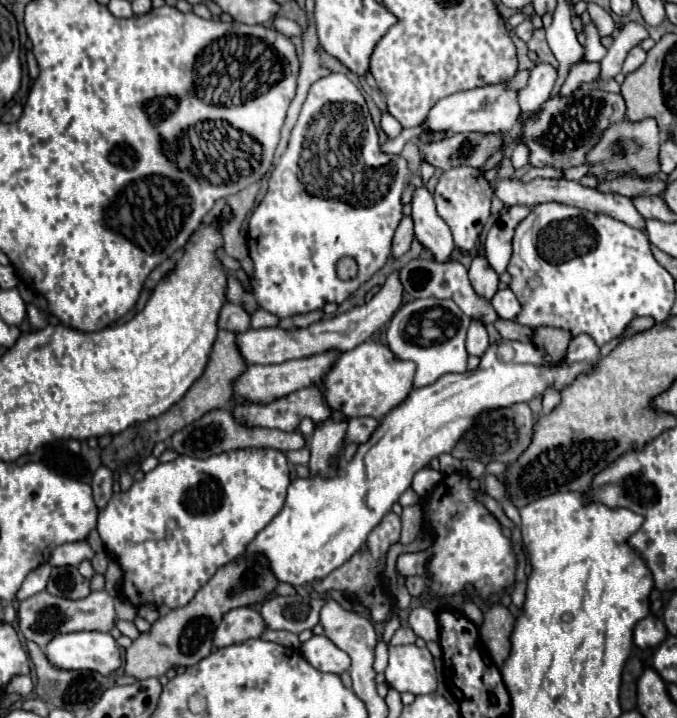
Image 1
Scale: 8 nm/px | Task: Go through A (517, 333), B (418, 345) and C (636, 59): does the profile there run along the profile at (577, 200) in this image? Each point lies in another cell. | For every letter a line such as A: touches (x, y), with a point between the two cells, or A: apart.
A: apart
B: apart
C: apart

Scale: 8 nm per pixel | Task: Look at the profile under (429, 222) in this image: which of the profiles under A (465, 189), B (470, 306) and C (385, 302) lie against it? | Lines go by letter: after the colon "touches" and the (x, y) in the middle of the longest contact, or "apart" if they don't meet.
A: touches (443, 219)
B: touches (441, 261)
C: apart

